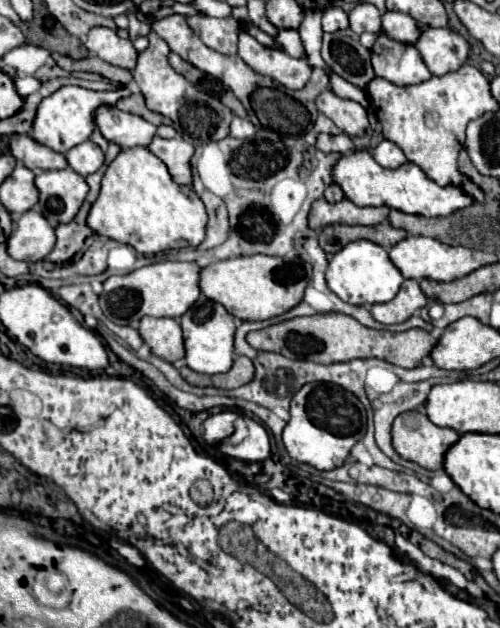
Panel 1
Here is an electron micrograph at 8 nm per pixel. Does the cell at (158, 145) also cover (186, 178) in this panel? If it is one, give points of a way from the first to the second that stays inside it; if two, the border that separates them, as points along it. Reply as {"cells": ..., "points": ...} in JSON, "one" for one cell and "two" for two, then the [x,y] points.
{"cells":"one","points":[[163,156]]}

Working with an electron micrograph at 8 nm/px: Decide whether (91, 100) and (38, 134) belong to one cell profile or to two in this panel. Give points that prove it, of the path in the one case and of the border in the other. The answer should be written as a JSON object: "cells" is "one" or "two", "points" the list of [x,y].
{"cells":"one","points":[[63,127]]}

